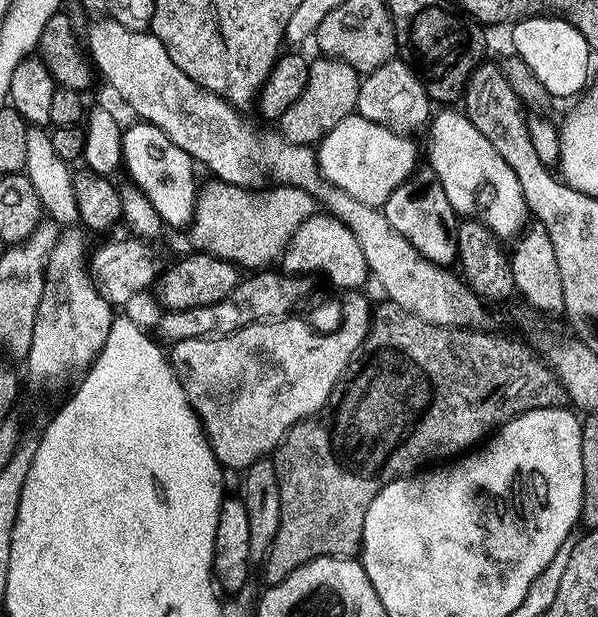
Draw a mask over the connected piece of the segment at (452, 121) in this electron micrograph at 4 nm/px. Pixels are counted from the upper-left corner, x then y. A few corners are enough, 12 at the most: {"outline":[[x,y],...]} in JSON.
{"outline":[[460,109],[428,130],[454,215],[501,240],[527,226],[507,160]]}

